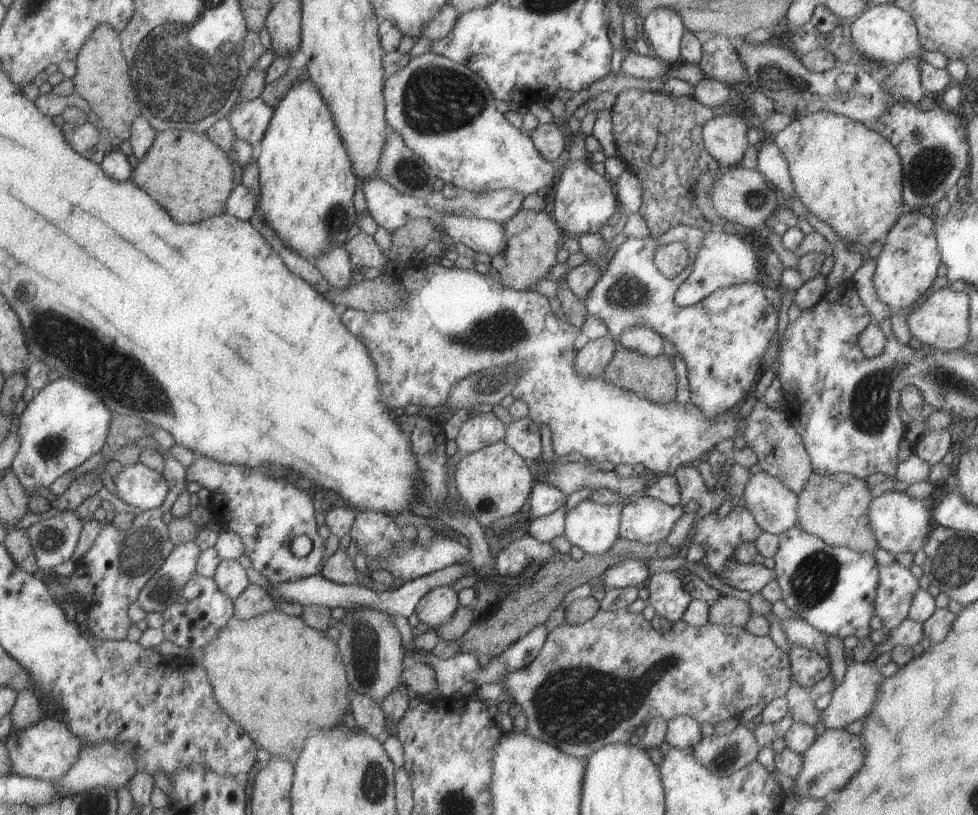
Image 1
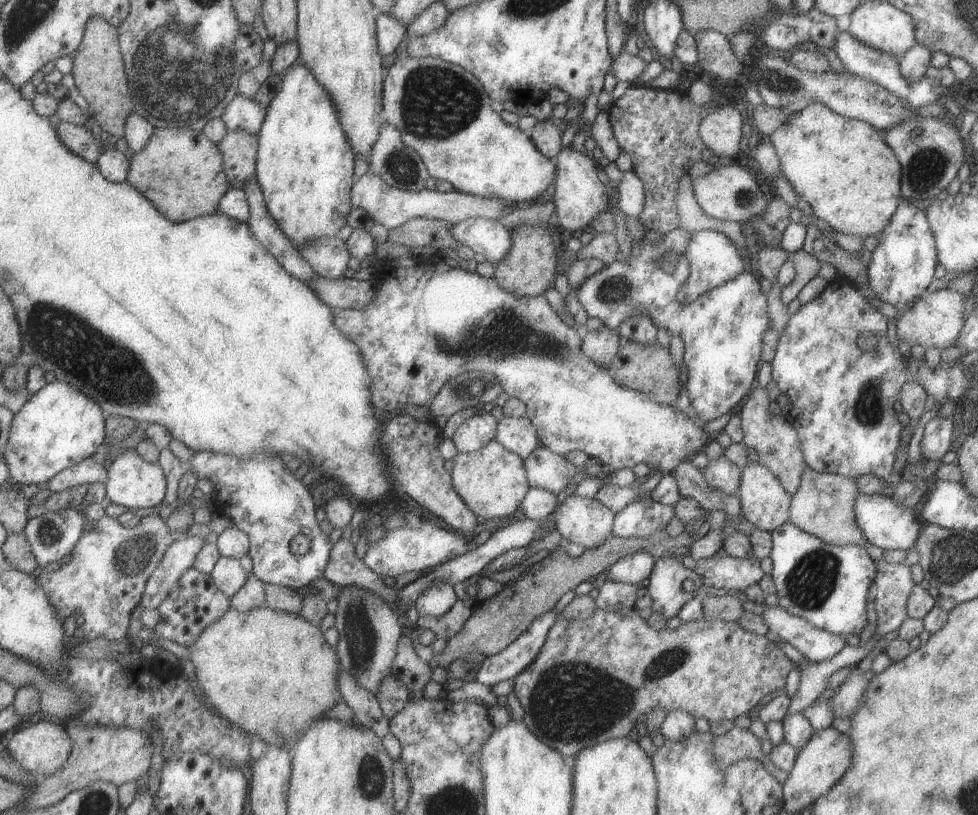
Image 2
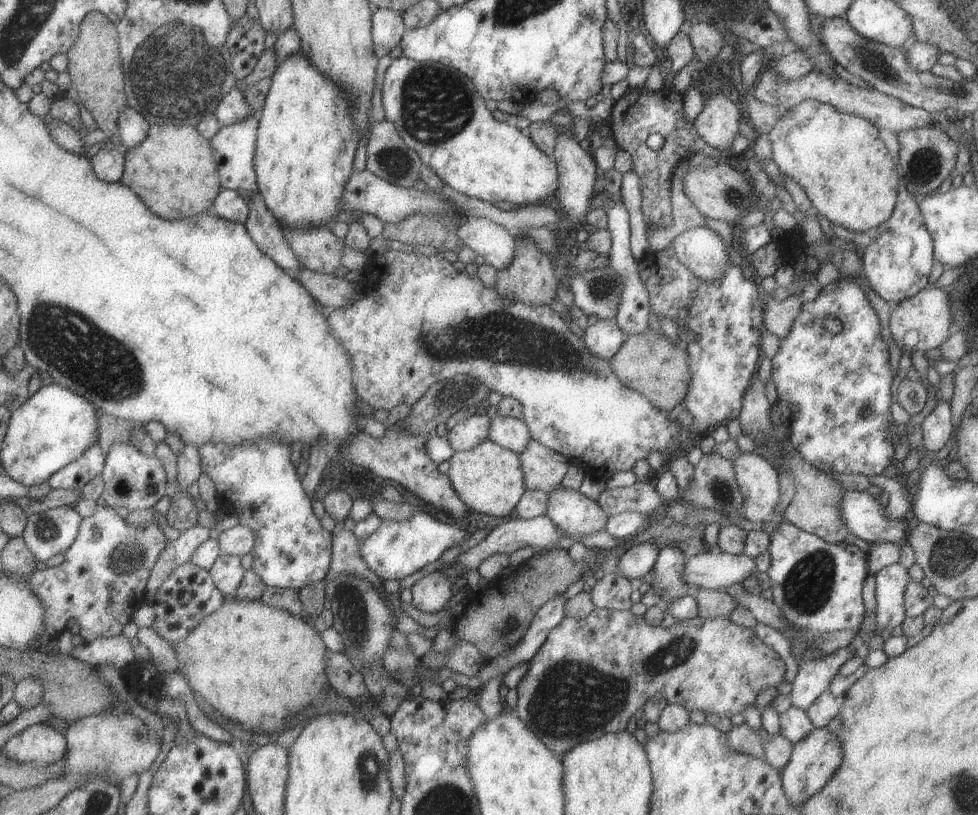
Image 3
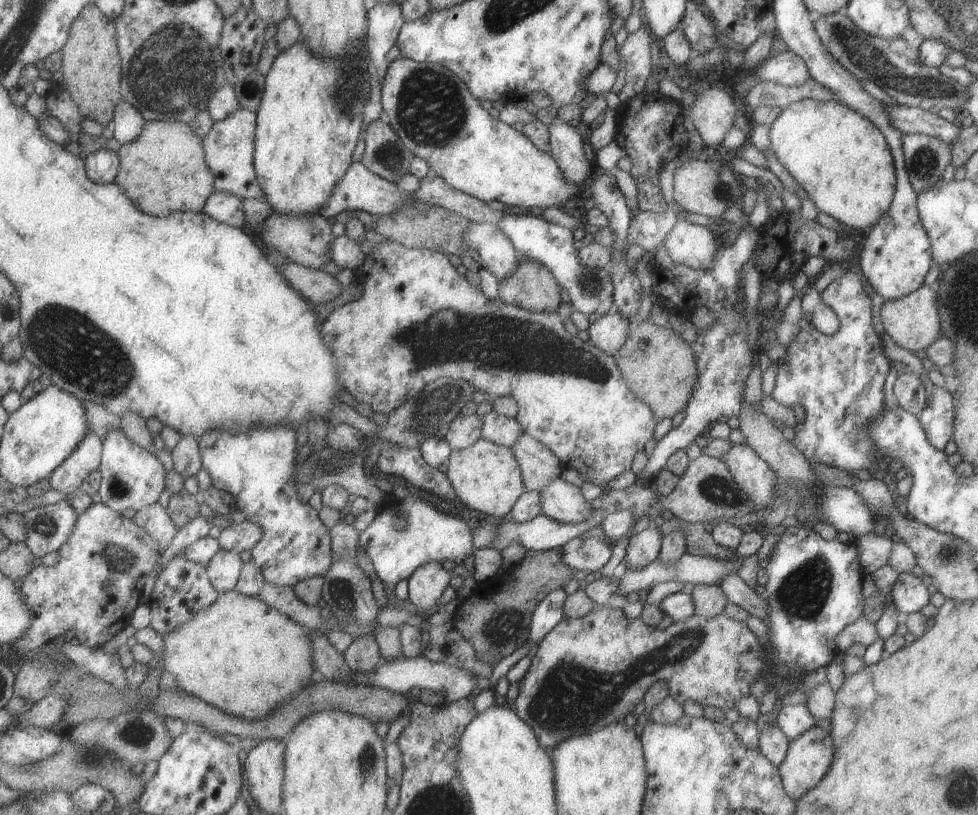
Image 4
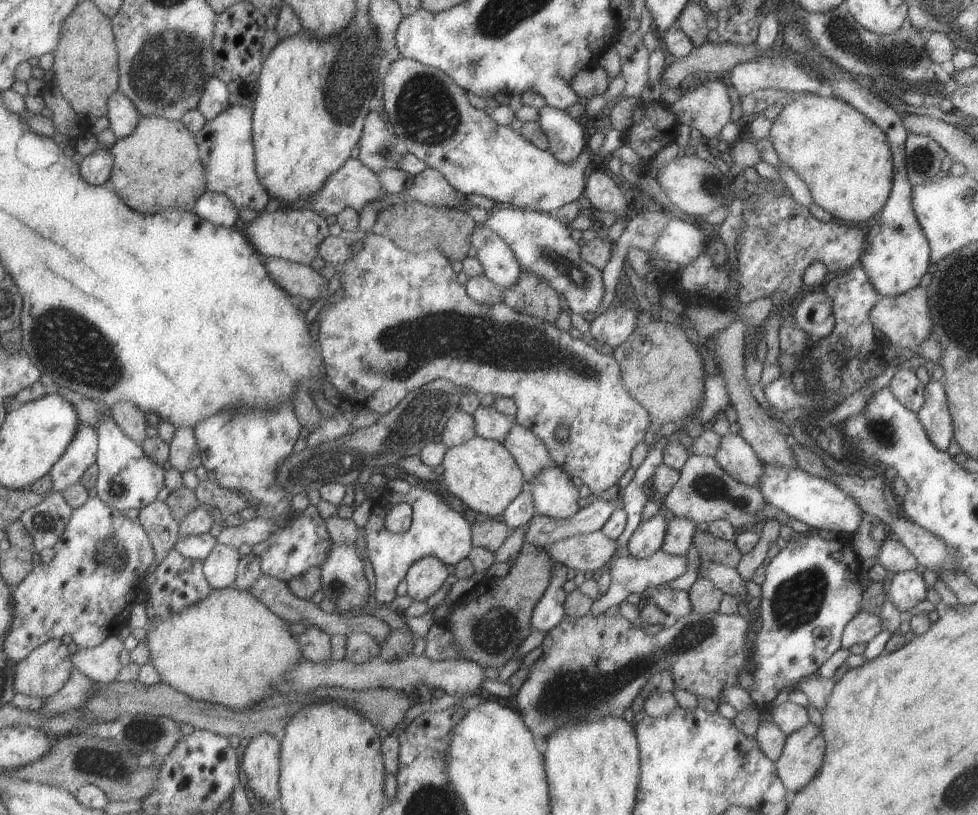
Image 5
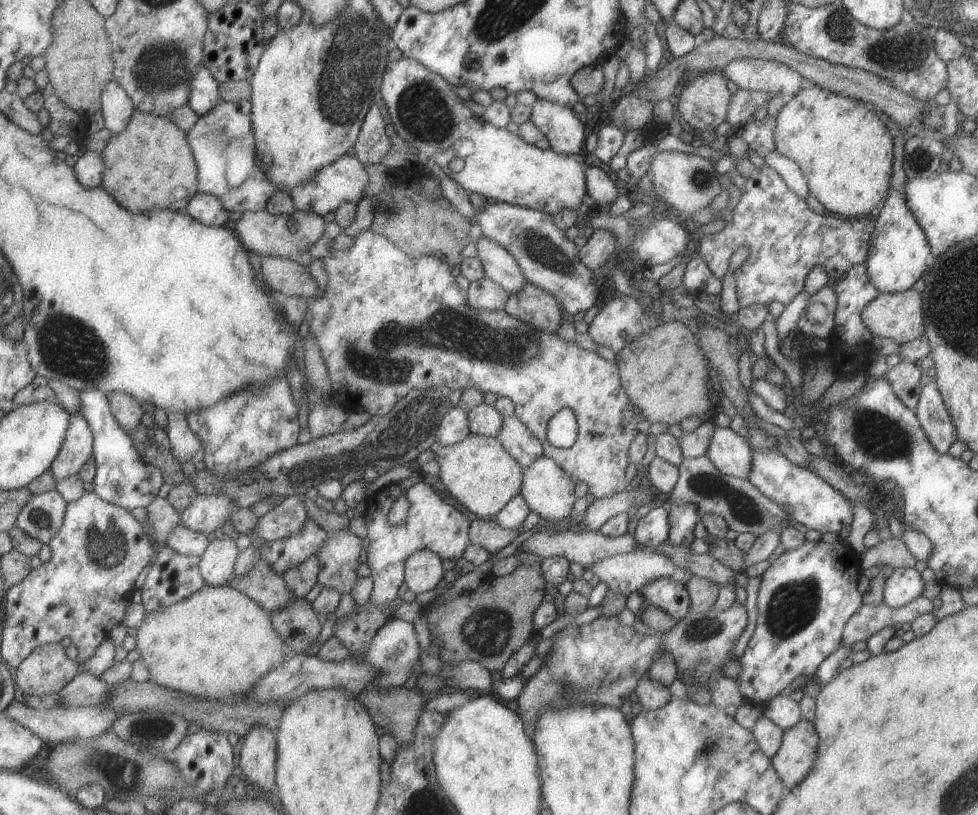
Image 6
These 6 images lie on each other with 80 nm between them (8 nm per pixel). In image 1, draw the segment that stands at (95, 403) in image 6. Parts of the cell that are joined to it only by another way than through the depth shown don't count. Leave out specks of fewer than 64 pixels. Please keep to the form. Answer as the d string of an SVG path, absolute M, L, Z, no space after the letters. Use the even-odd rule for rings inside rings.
M139 461L121 467L119 475L113 479L117 498L140 511L160 507L168 493L166 477L143 466Z

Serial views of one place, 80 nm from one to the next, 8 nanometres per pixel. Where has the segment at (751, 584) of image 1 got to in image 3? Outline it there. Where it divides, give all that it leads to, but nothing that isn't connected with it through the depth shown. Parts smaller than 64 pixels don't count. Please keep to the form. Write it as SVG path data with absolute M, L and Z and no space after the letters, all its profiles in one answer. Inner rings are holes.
M715 548L685 558L685 582L697 588L725 590L733 585L741 585L751 575L757 574L757 561L741 555L730 555Z

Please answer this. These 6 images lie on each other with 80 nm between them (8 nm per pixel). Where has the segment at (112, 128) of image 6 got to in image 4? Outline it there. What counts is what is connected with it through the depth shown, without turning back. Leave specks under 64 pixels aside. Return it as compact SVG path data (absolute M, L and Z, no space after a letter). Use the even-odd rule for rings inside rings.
M120 100L112 112L112 121L113 138L122 145L138 137L145 120L127 101Z

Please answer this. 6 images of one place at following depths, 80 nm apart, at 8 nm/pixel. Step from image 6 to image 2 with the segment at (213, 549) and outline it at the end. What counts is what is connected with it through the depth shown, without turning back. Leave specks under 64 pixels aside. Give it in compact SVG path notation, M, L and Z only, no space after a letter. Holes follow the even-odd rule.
M219 557L210 572L215 586L228 597L232 597L247 580L247 574L238 559Z

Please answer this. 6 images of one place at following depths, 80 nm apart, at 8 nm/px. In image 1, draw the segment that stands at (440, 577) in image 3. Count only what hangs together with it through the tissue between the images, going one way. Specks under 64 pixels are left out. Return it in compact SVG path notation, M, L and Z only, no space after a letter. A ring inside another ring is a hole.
M449 585L431 589L415 605L414 612L421 622L434 630L446 622L458 606L458 594Z

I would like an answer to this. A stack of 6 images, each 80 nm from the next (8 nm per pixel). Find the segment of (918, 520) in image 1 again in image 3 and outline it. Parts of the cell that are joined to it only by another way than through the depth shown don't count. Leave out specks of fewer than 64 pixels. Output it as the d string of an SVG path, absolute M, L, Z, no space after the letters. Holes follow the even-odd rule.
M845 491L840 501L840 519L849 533L868 543L906 543L911 518L891 519L885 507L867 491Z

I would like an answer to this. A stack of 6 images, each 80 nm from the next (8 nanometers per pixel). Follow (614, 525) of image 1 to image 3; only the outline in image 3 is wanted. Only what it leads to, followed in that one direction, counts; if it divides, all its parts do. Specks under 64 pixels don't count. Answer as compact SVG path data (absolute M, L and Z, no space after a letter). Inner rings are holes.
M561 486L549 493L545 515L559 532L571 536L576 542L580 542L581 536L605 528L608 517L597 501Z

